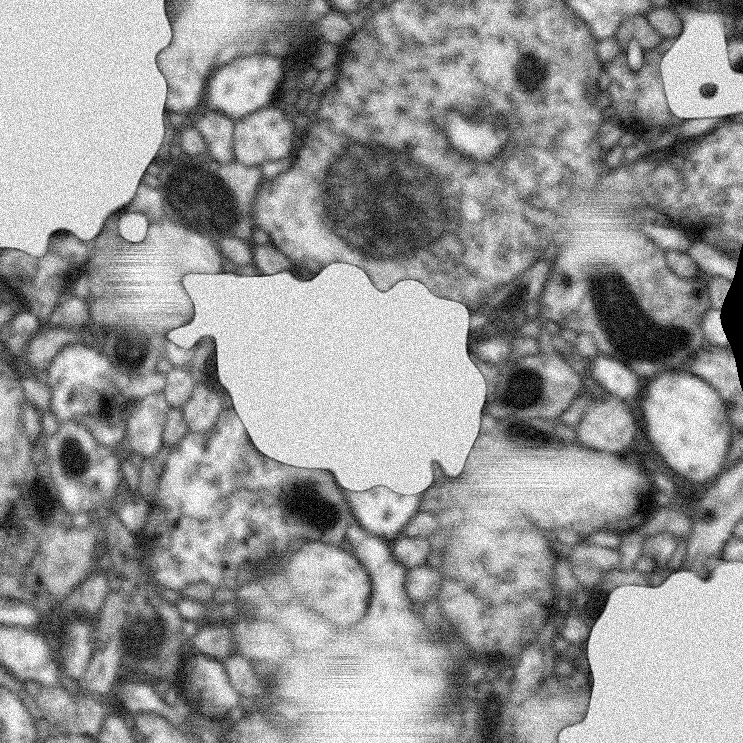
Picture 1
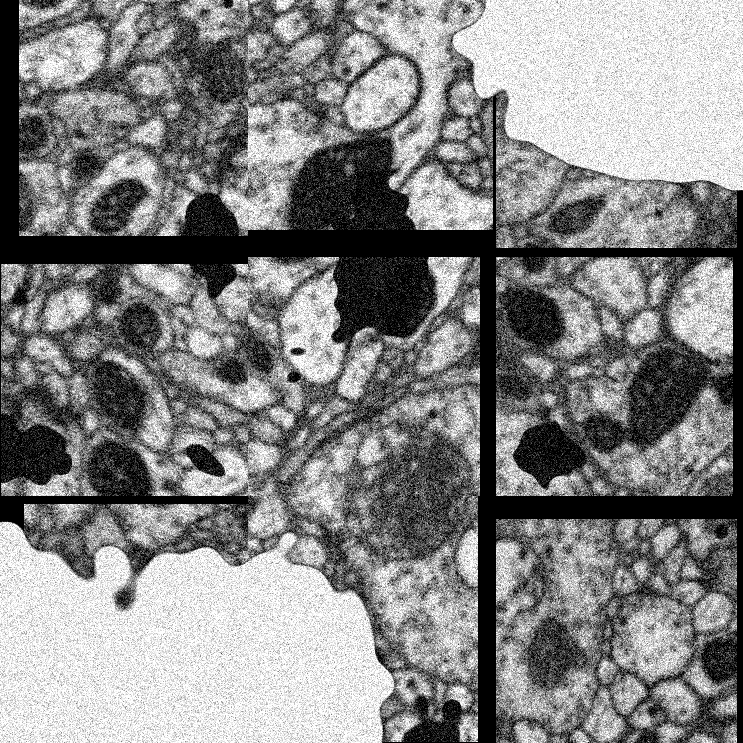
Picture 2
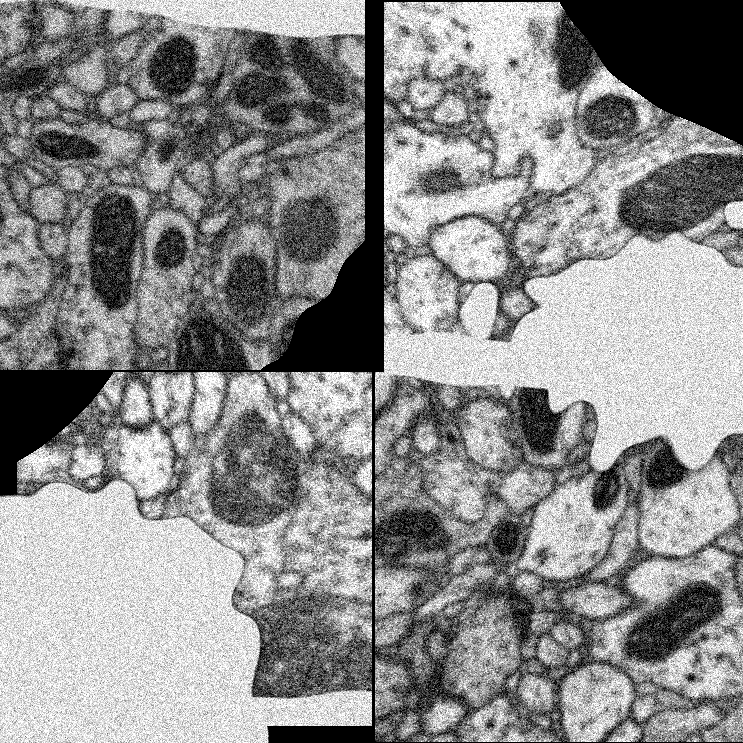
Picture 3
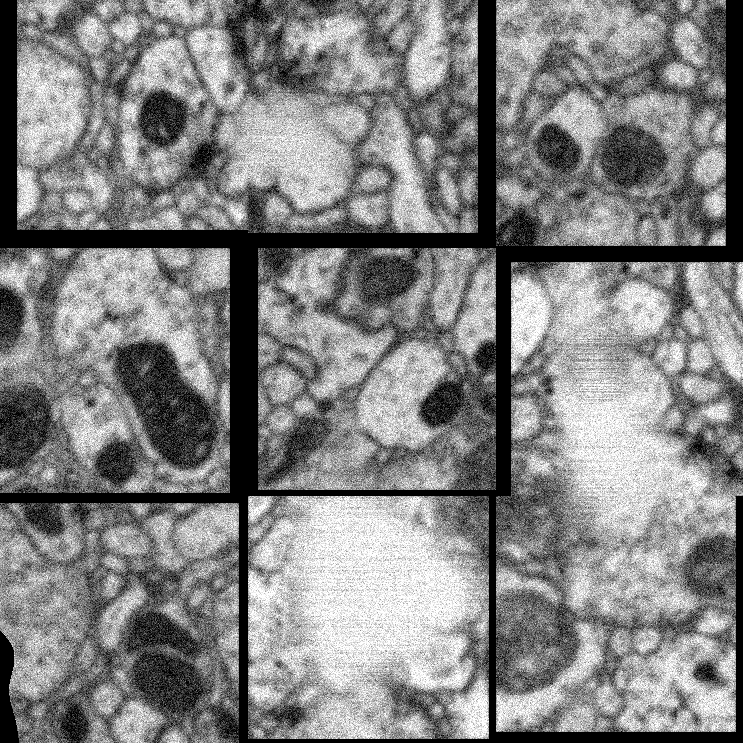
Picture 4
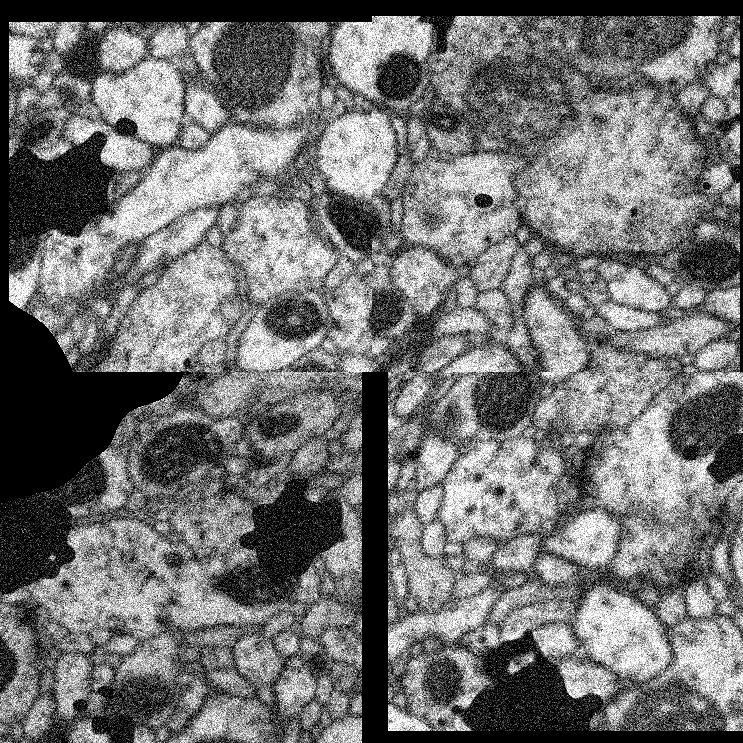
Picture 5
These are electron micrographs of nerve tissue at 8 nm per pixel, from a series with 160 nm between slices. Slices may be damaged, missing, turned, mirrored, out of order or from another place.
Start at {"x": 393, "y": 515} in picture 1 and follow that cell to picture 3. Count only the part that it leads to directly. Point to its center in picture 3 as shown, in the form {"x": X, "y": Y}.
{"x": 572, "y": 531}

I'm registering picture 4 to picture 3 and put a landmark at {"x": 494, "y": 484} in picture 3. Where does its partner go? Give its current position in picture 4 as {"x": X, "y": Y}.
{"x": 603, "y": 270}

